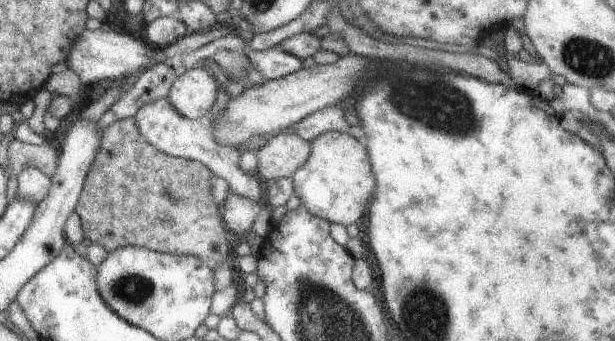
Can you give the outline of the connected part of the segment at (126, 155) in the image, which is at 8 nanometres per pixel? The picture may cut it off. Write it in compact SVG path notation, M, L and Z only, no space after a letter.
M121 118L115 122L107 123L103 127L103 134L101 134L101 142L99 142L99 150L85 174L81 195L79 196L74 212L77 214L79 226L81 226L81 234L83 238L87 238L87 242L91 244L99 244L106 253L116 250L121 247L139 247L147 248L151 251L157 251L167 254L177 254L179 256L193 256L197 260L201 260L211 272L219 262L225 262L227 257L227 238L225 238L226 229L221 221L220 206L215 203L210 194L210 179L213 177L211 170L201 162L185 159L182 157L175 157L167 155L152 148L139 135L133 118Z

